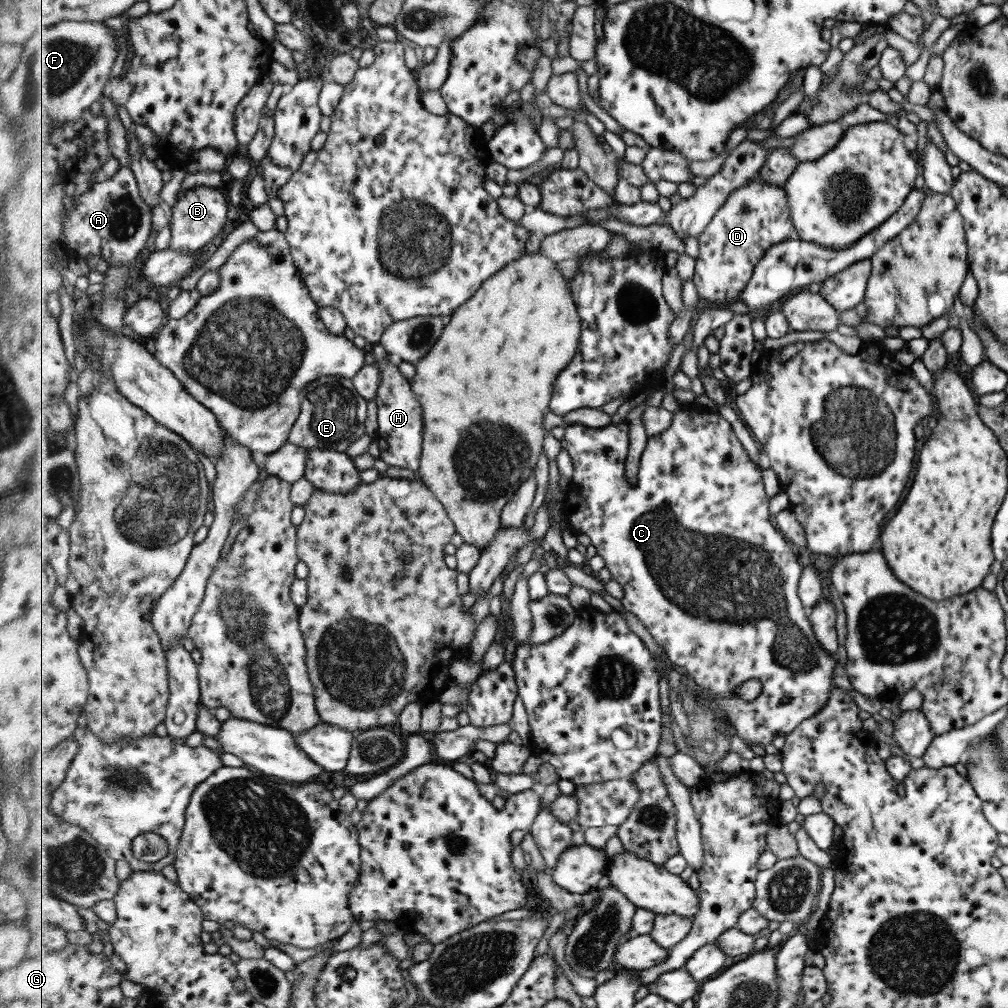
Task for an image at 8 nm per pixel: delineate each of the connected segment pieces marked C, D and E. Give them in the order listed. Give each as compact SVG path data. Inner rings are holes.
M695 402L681 404L680 409L672 413L670 426L661 434L649 437L640 460L637 482L631 482L626 473L630 456L630 424L627 421L610 424L603 428L568 425L565 427L565 434L561 439L561 448L569 451L574 464L574 475L567 486L561 504L564 520L569 526L569 530L575 535L589 537L591 544L598 552L597 554L604 559L612 579L623 585L623 589L625 589L625 596L621 600L622 608L640 618L649 629L649 633L667 654L668 659L674 665L686 668L687 678L692 683L714 692L714 698L721 701L727 718L736 728L736 733L747 744L759 744L765 748L777 736L790 735L801 726L805 719L809 719L826 706L827 699L830 698L831 672L835 668L837 658L833 658L831 653L827 653L819 645L811 628L808 612L799 597L799 580L802 578L803 560L797 562L791 542L785 540L786 537L773 526L770 498L767 496L765 484L763 484L763 469L757 468L757 462L753 462L749 452L743 448L743 444L735 436L733 426L719 414L717 409L711 410L711 408L706 408ZM753 679L763 683L763 692L757 699L746 701L734 695L736 688Z
M757 173L753 180L734 190L727 202L697 238L699 255L693 282L698 294L715 305L729 305L741 300L741 292L750 283L758 262L776 244L797 239L790 215L789 192L784 184L773 184Z
M319 376L303 389L301 412L289 442L306 449L347 452L366 433L368 400L357 390L352 379L342 376Z

